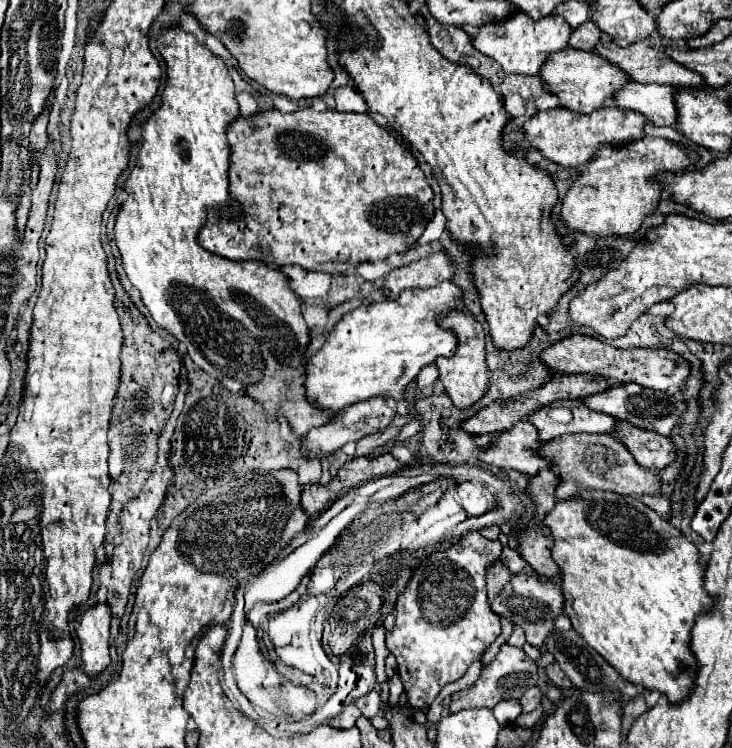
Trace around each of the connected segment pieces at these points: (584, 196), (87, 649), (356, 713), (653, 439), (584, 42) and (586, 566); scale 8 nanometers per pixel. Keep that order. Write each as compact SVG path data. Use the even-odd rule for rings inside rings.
M645 135L643 139L623 145L623 147L601 147L595 159L587 163L581 177L571 185L569 193L565 195L563 211L561 211L563 221L571 229L579 229L587 235L601 235L601 237L631 235L643 225L645 217L651 215L661 201L663 189L661 189L661 183L657 181L657 173L681 173L681 171L687 171L689 167L693 167L693 163L689 161L689 155L685 153L685 149L679 143L661 139L661 137Z
M97 603L95 607L87 609L75 625L81 651L83 651L83 671L89 677L99 675L111 665L109 621L111 621L109 605Z
M349 705L343 713L339 713L337 717L333 717L329 721L331 727L339 727L339 729L349 729L355 725L355 721L361 717L361 711L355 707L355 705Z
M627 421L619 423L619 427L613 433L619 441L627 445L635 461L651 471L661 471L663 467L671 465L675 461L675 441L671 437L663 437L655 431L639 429L635 425L629 425Z
M587 21L579 29L573 31L569 45L575 47L575 49L593 51L597 47L597 43L599 43L599 37L601 37L601 29L593 21Z
M589 491L589 493L581 493L581 497L577 499L569 499L569 501L559 501L553 511L545 517L547 527L551 529L553 535L553 559L555 563L561 567L561 589L565 595L565 613L569 613L569 619L573 623L573 629L601 655L605 657L605 661L609 661L623 679L631 681L633 685L639 685L647 691L657 689L661 695L665 695L669 699L669 703L677 705L681 703L691 689L695 689L695 679L699 673L699 663L691 651L691 627L697 615L701 615L703 611L711 609L713 605L713 597L705 591L703 587L703 577L705 577L705 569L701 565L701 553L699 549L685 539L683 533L679 533L679 529L675 529L669 521L665 521L661 515L657 515L653 509L649 509L643 501L639 501L639 497L627 497L627 495L617 495L617 493L605 493L605 491Z

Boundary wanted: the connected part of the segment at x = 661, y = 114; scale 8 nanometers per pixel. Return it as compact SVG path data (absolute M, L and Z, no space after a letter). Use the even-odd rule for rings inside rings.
M633 81L615 93L613 103L621 109L631 109L645 115L653 125L673 127L677 123L675 97L681 89L683 87L675 85L643 85Z

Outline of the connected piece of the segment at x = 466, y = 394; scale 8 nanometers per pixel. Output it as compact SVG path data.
M459 309L443 315L439 323L447 329L453 329L459 341L453 357L439 357L439 361L435 361L439 369L439 379L445 387L445 393L451 397L453 405L457 409L469 409L481 397L485 397L487 387L489 387L489 369L485 363L485 331L471 313L463 313Z

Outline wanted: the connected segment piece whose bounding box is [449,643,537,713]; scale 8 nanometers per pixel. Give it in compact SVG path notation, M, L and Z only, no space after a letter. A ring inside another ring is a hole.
M505 643L505 645L501 645L501 651L497 653L497 657L481 671L481 677L477 679L477 683L471 689L453 693L449 709L451 709L451 713L457 713L461 709L479 709L479 707L493 709L503 699L519 699L527 689L531 689L535 685L537 685L535 661L531 661L523 649L511 647Z

